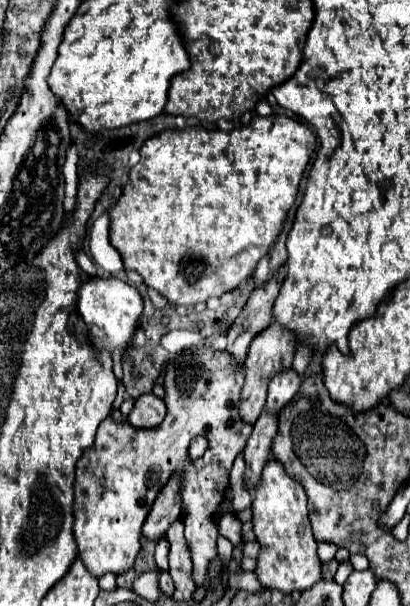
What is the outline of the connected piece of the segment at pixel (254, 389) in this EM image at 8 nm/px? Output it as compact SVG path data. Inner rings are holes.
M271 324L267 330L259 332L259 336L253 338L253 342L249 346L247 360L243 364L245 384L243 384L243 390L241 390L241 404L239 404L239 416L241 416L243 422L255 424L255 420L259 418L259 414L263 410L263 402L267 398L269 380L275 378L279 372L291 368L291 362L293 362L293 356L295 356L295 348L297 348L295 338L291 338L291 334L287 334L281 326L275 326L275 324Z

